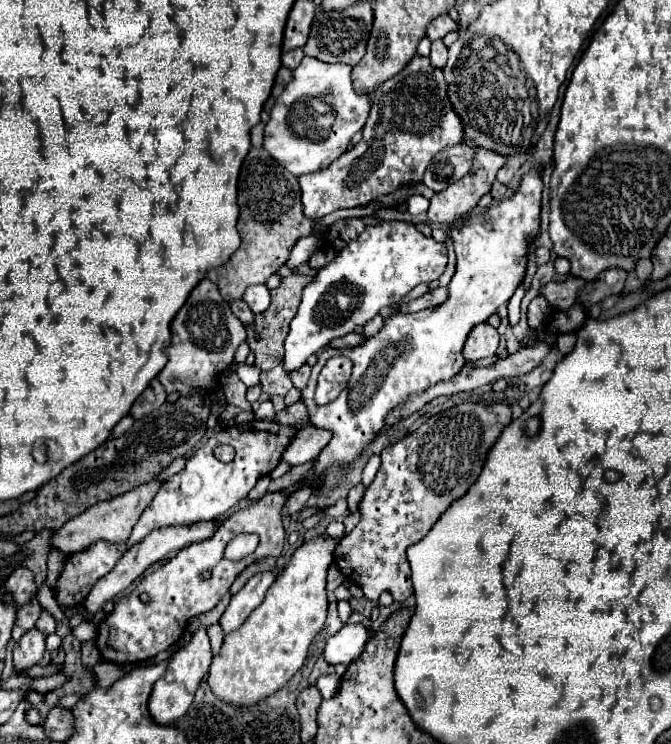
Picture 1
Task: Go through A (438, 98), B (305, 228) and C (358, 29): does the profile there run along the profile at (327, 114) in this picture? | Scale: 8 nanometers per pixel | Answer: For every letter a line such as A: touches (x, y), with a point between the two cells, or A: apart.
A: touches (328, 165)
B: touches (279, 162)
C: touches (328, 62)

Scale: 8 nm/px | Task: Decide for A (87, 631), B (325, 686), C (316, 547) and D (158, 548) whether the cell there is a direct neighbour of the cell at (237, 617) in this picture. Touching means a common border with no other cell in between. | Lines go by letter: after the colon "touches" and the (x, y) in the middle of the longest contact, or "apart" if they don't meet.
A: apart
B: apart
C: touches (255, 608)
D: apart

